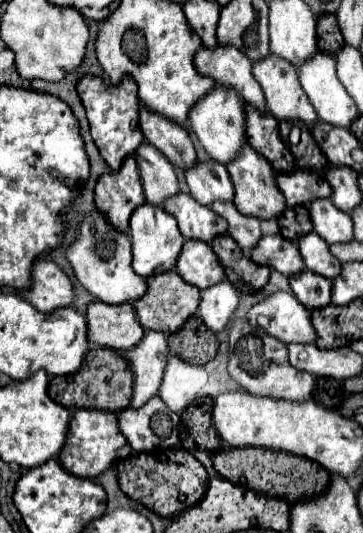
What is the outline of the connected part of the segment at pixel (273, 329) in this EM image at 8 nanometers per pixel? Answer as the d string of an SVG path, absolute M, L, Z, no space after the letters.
M278 290L266 296L262 302L254 304L248 312L248 320L254 328L258 328L256 324L258 314L268 316L270 320L264 332L282 340L284 344L316 342L316 332L314 326L310 324L310 310L304 308L292 292Z

